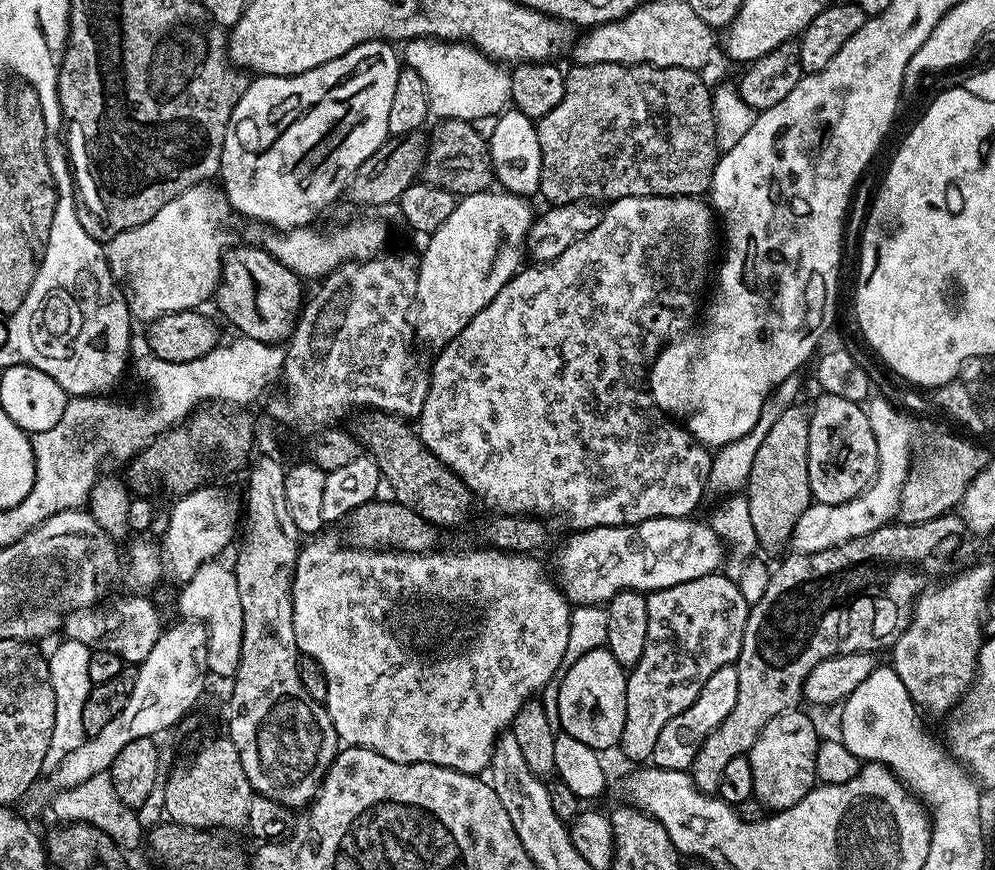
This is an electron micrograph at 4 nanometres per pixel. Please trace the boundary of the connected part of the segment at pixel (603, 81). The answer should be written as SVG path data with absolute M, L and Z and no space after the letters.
M576 64L572 69L564 72L564 93L562 94L562 102L558 102L558 106L554 106L554 110L550 110L550 114L546 114L542 119L535 121L536 133L538 134L538 146L542 150L542 174L540 175L540 191L541 197L545 196L549 201L549 205L557 204L574 204L577 202L611 202L621 200L622 198L630 198L631 196L695 196L703 197L709 191L712 184L712 171L716 168L718 159L718 149L716 146L716 123L714 122L714 114L712 113L712 94L713 89L704 85L704 80L700 77L701 73L694 68L659 68L653 64Z

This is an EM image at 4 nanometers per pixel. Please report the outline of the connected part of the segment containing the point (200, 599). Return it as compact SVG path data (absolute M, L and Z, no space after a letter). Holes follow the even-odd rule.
M219 559L203 564L189 580L183 581L180 592L181 617L199 622L208 634L208 672L211 675L231 678L238 670L242 654L242 602L235 592L236 574L231 567L220 564ZM216 588L228 588L225 596L216 600Z

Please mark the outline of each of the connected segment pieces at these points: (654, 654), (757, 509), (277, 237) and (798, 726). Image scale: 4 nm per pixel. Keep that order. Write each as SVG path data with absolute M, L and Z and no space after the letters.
M713 574L710 576L703 576L702 578L694 578L690 582L682 582L678 586L670 586L669 588L663 588L657 592L647 593L648 625L646 626L646 650L642 650L642 658L638 658L638 662L627 673L626 726L622 726L622 738L618 745L618 752L621 752L626 759L640 760L636 762L651 761L654 742L658 742L658 734L662 730L662 726L666 726L666 722L670 722L670 718L682 714L682 710L686 710L690 706L690 702L694 702L694 698L698 698L702 686L706 686L706 678L710 678L710 674L714 674L714 670L722 670L722 666L736 663L738 654L742 650L742 634L746 630L748 609L750 605L746 602L746 598L742 594L739 583L737 583L733 577L731 580L730 577L724 575L725 574Z
M795 404L782 412L770 426L766 439L755 451L750 474L744 487L750 523L756 543L763 552L778 552L791 541L793 530L802 512L813 504L808 481L808 418L809 411Z
M352 220L333 232L319 232L316 226L301 226L287 230L264 230L259 243L282 266L301 278L316 276L323 278L342 264L351 260L369 260L371 256L379 256L385 251L384 243L388 240L388 228L380 220Z
M801 710L783 712L766 726L762 726L762 734L754 742L752 749L747 752L750 771L754 774L753 797L761 800L765 809L781 812L806 798L812 788L817 787L814 758L816 757L816 724Z

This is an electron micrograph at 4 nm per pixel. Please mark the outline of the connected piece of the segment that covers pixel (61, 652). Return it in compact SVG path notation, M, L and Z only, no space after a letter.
M61 639L61 644L53 650L52 656L47 657L48 673L54 690L54 726L50 734L50 746L44 759L45 765L55 766L66 754L70 754L86 738L82 726L82 706L86 706L86 698L92 689L92 682L87 670L89 669L92 649L82 642Z

